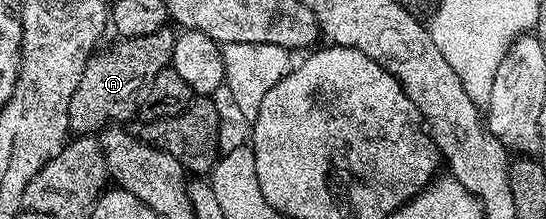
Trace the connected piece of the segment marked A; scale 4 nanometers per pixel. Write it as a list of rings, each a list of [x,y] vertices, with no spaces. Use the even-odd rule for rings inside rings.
[[[171,28],[149,36],[120,37],[104,54],[92,56],[69,100],[68,127],[79,136],[94,135],[112,124],[127,124],[131,117],[134,119],[144,86],[157,72],[172,65],[176,37],[176,31]]]

